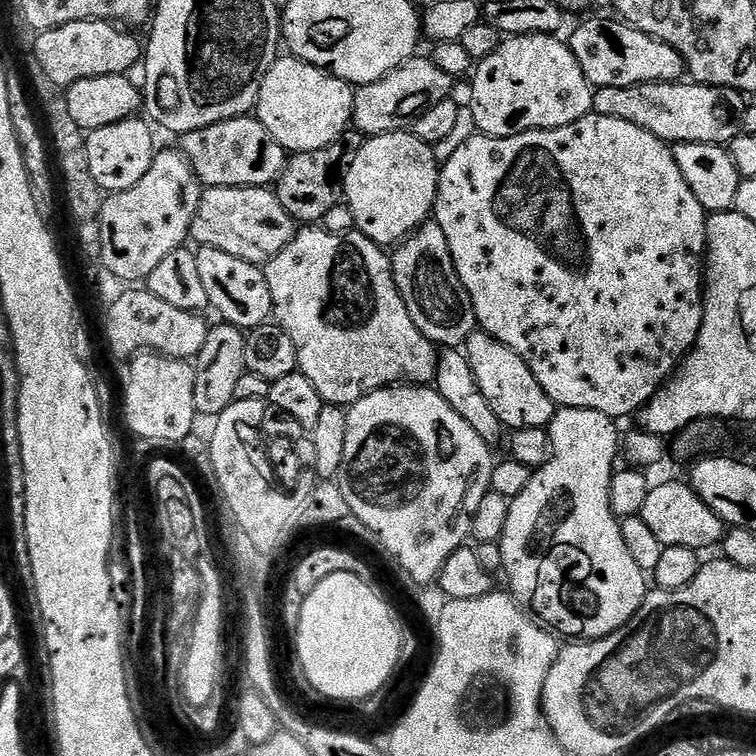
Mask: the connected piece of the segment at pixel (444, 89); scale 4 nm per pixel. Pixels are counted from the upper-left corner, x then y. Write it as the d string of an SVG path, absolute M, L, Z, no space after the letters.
M431 58L420 59L407 60L402 67L386 74L378 82L361 84L355 89L356 97L352 107L352 124L355 131L363 132L365 137L403 132L411 129L416 119L426 114L426 110L430 110L430 106L438 106L438 102L453 95L454 77L442 74L442 70L434 66Z

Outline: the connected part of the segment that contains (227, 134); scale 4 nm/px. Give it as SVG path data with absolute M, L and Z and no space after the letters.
M255 115L235 116L202 130L190 130L179 137L179 151L190 162L204 188L263 188L275 185L286 163L284 147L262 126Z

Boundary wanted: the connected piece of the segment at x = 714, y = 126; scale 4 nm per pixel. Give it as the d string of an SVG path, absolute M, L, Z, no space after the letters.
M684 83L597 88L592 93L592 112L597 116L618 118L622 122L630 122L672 146L678 144L718 144L724 146L732 141L735 136L741 135L740 123L746 107L745 97L741 93L735 92L733 88L719 88L713 84Z

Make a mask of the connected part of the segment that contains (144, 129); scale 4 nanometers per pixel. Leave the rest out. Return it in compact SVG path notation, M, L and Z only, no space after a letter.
M133 118L114 122L114 126L102 126L102 130L87 133L86 149L90 172L104 194L130 190L138 186L138 182L142 182L158 151L152 131L153 125L147 119Z

